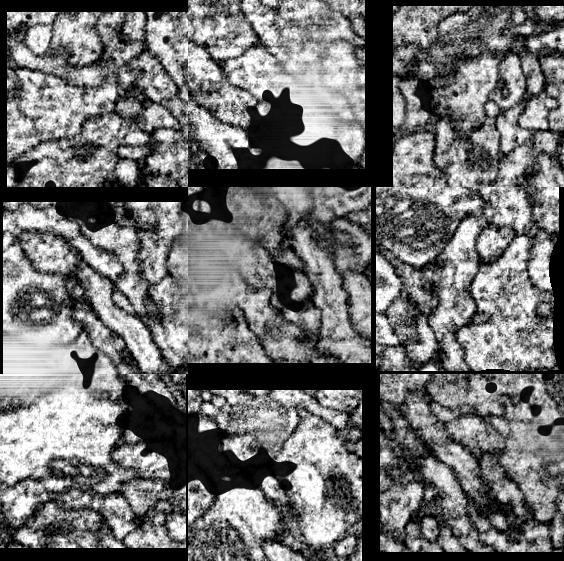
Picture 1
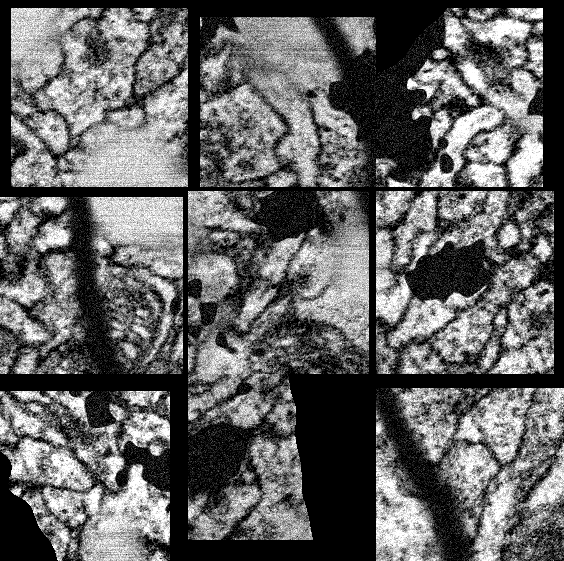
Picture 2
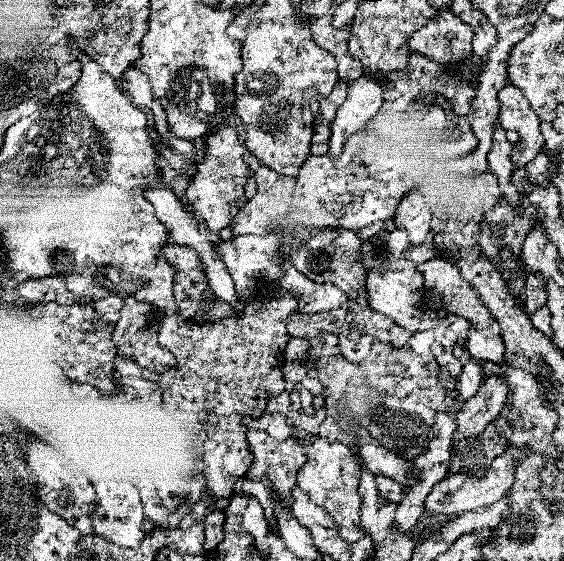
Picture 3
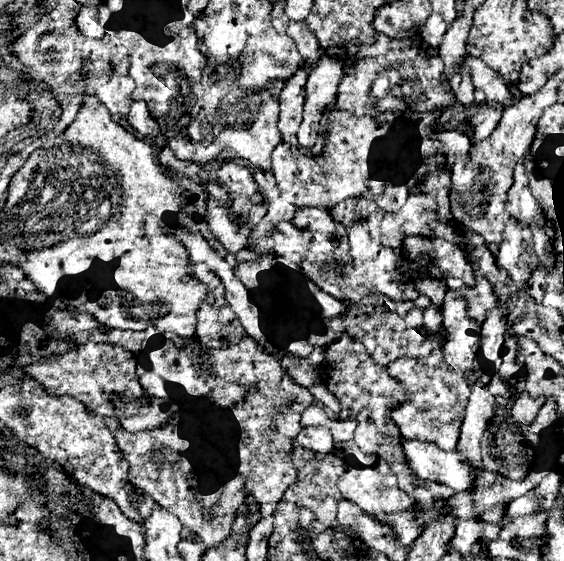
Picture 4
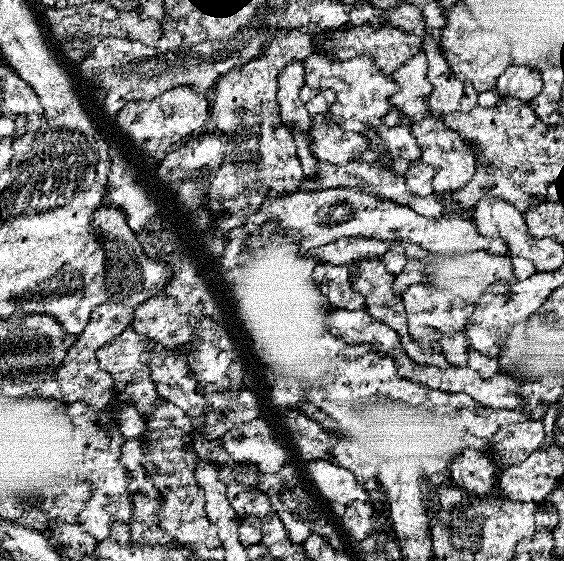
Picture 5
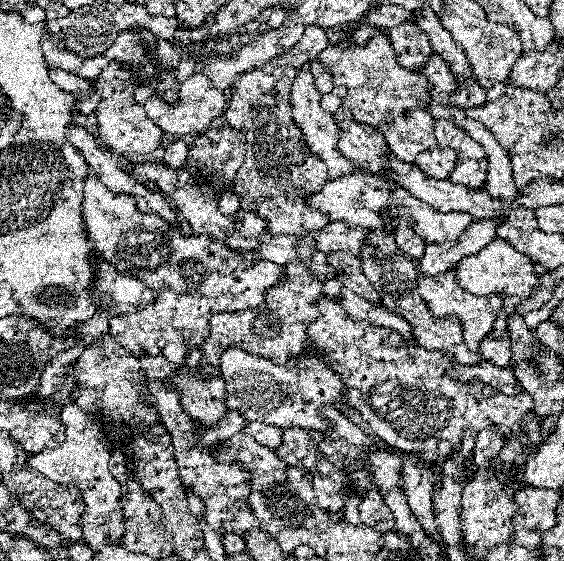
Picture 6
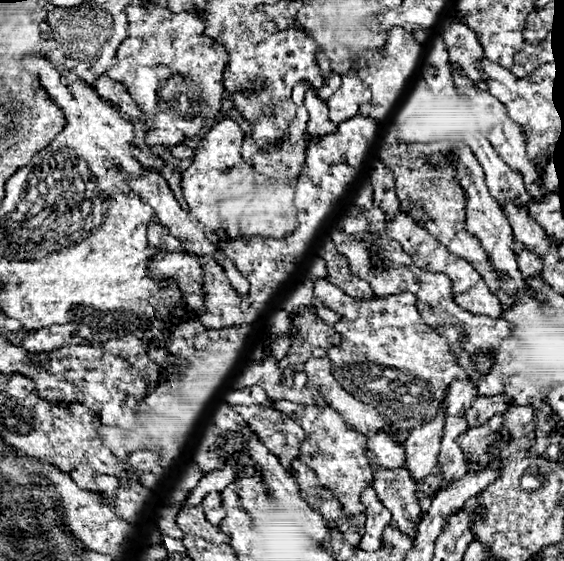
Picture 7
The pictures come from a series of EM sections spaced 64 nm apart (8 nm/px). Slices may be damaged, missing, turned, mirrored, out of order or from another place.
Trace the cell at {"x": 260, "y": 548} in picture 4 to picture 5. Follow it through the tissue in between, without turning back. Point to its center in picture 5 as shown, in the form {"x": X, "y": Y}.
{"x": 250, "y": 537}

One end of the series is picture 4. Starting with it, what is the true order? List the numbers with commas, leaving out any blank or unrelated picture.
4, 3, 7, 1, 2, 6, 5

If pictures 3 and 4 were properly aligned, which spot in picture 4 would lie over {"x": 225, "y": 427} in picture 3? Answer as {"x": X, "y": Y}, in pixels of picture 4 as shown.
{"x": 258, "y": 445}

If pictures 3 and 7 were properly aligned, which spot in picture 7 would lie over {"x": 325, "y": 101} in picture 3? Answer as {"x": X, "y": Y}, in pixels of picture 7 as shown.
{"x": 318, "y": 91}

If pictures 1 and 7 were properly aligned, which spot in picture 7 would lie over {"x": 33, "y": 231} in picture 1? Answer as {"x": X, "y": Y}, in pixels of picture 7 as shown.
{"x": 421, "y": 24}

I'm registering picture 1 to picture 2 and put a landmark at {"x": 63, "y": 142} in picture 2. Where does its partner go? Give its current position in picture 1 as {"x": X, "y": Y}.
{"x": 538, "y": 48}

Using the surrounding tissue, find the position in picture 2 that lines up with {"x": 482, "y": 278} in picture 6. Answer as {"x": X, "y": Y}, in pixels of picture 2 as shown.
{"x": 36, "y": 285}

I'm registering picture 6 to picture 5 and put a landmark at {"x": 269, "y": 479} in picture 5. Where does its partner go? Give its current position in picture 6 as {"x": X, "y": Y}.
{"x": 249, "y": 491}

